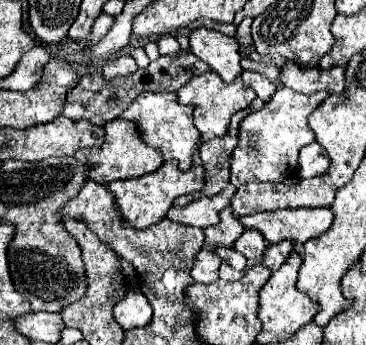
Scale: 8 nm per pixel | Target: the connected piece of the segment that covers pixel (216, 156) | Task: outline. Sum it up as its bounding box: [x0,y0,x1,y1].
[199,108,251,190]

